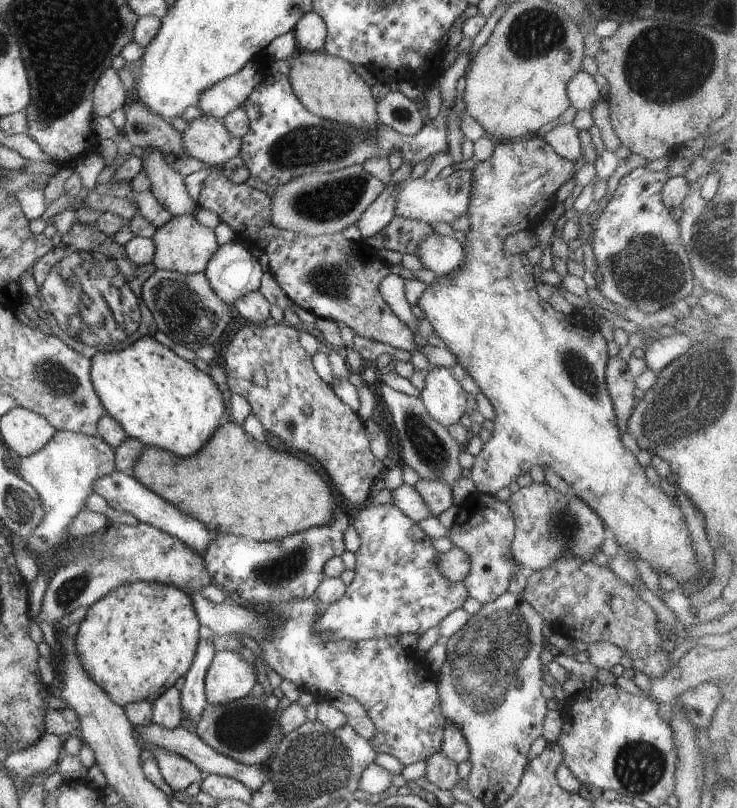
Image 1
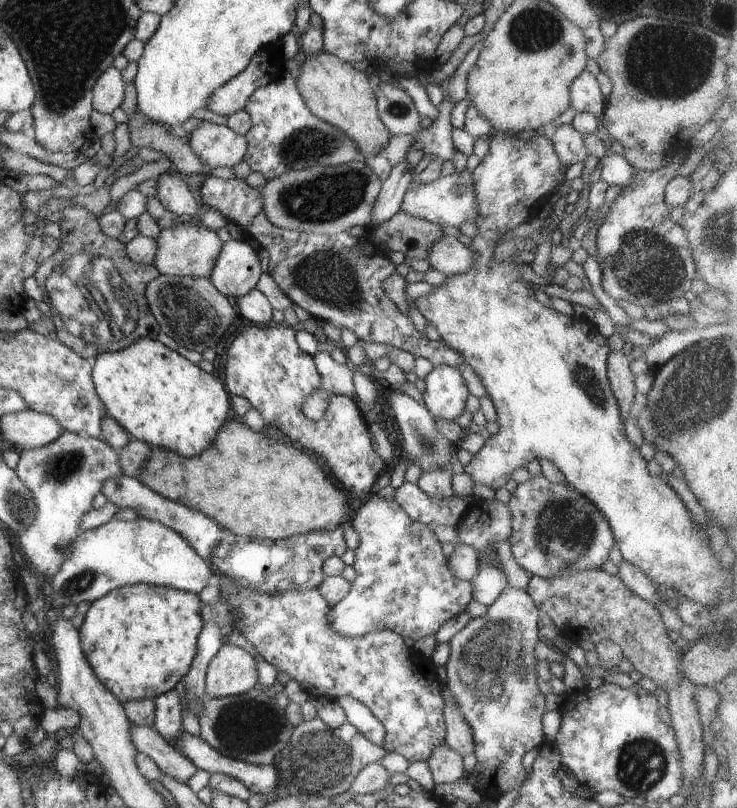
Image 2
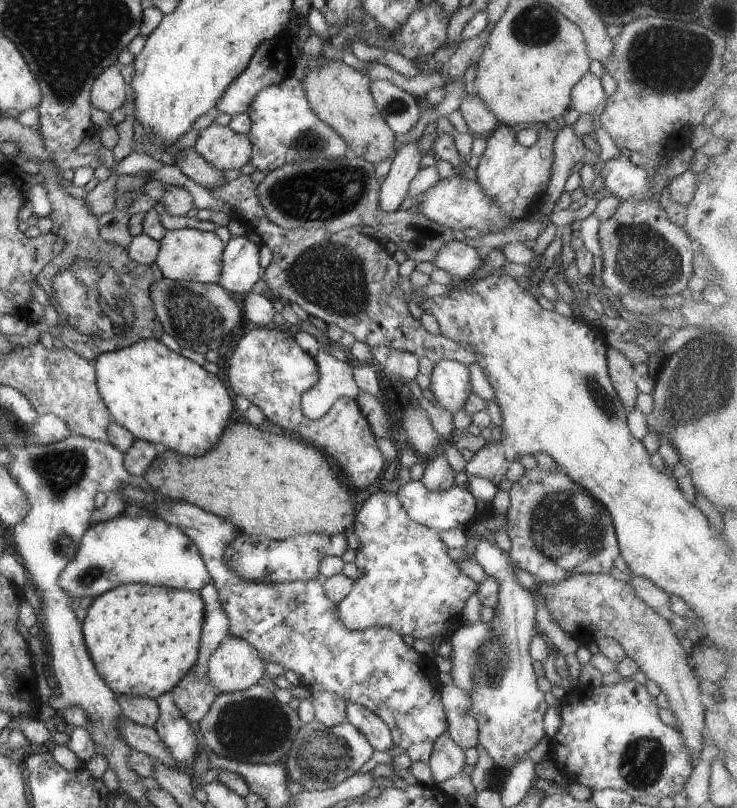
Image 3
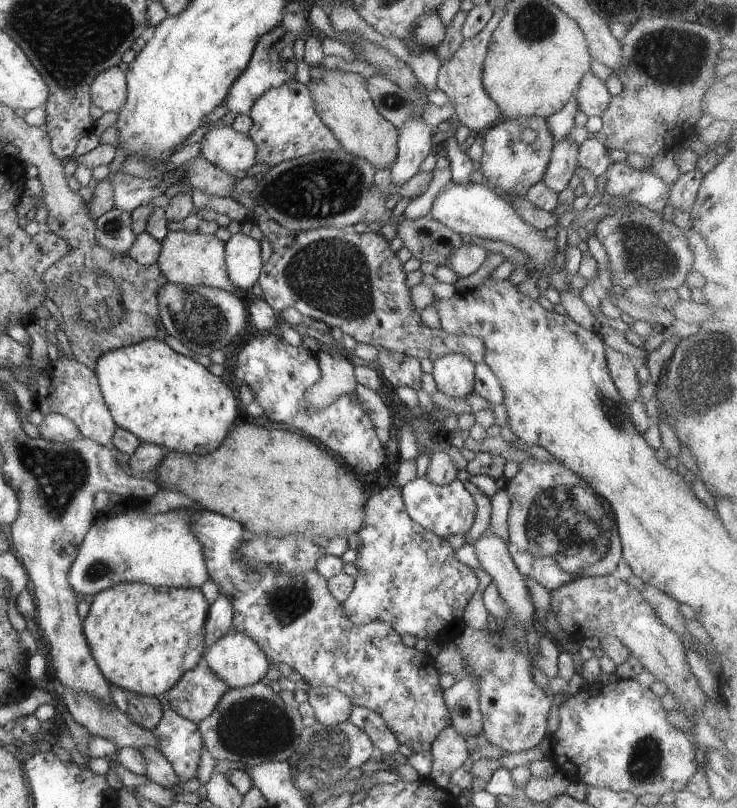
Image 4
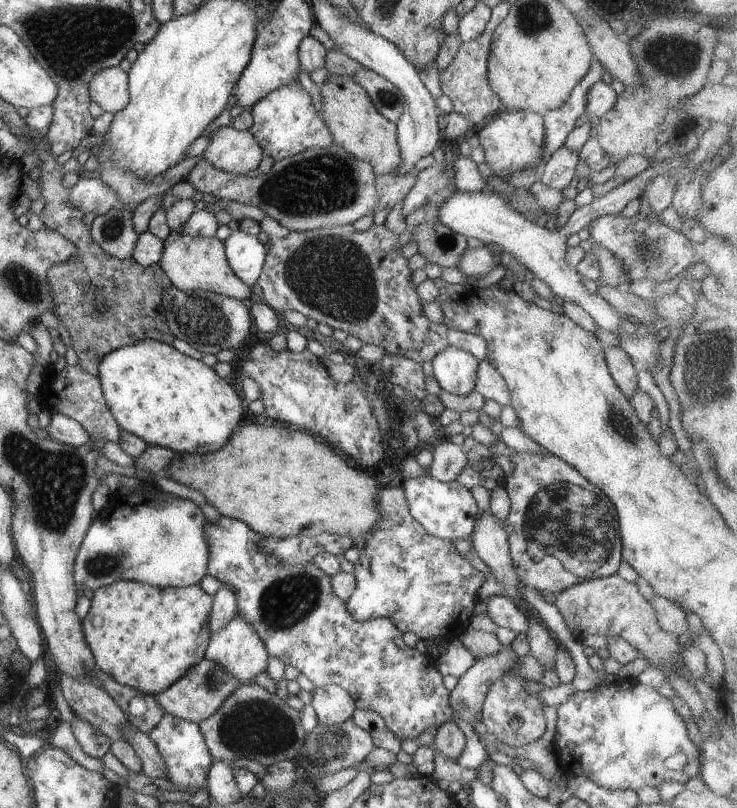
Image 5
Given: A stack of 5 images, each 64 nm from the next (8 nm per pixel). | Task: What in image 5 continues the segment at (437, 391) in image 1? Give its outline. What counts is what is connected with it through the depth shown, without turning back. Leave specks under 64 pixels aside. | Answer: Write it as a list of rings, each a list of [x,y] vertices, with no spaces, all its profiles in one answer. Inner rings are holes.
[[[448,347],[431,361],[433,376],[442,390],[453,395],[467,395],[474,391],[479,360],[472,353]]]

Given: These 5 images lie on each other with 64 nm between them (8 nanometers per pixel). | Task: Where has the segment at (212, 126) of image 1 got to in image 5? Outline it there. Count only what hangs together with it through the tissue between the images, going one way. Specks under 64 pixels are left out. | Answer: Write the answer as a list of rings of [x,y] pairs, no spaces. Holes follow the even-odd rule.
[[[232,126],[214,131],[203,151],[203,158],[218,170],[235,175],[246,175],[258,168],[262,156],[262,147],[255,136]]]

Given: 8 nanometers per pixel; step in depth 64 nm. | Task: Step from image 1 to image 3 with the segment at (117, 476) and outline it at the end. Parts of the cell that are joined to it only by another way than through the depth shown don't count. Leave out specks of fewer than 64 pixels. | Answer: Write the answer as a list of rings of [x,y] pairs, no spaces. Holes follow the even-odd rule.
[[[122,485],[116,492],[118,498],[129,506],[142,506],[150,514],[156,513],[158,518],[168,524],[176,525],[198,547],[202,560],[210,573],[219,594],[219,603],[229,618],[230,636],[240,637],[251,644],[265,662],[281,664],[284,670],[292,670],[299,678],[299,684],[312,694],[315,692],[331,692],[347,701],[362,705],[377,714],[391,732],[393,746],[402,748],[413,762],[427,763],[434,750],[434,743],[439,736],[446,735],[448,721],[445,717],[441,701],[443,684],[439,681],[436,670],[424,666],[420,653],[408,647],[399,634],[388,627],[370,627],[363,631],[348,630],[337,617],[337,604],[327,597],[322,580],[294,581],[291,583],[264,583],[247,581],[238,576],[223,560],[223,550],[238,534],[238,530],[214,516],[204,512],[200,507],[174,501],[167,503],[154,491],[134,485]]]

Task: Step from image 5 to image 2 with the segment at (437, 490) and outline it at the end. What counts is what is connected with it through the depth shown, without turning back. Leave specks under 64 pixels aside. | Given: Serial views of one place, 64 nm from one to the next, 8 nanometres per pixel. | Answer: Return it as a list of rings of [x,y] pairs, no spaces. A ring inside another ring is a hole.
[[[405,482],[396,490],[393,500],[408,514],[408,517],[422,525],[457,525],[467,513],[472,496],[456,495],[448,501],[434,501],[416,484]]]

